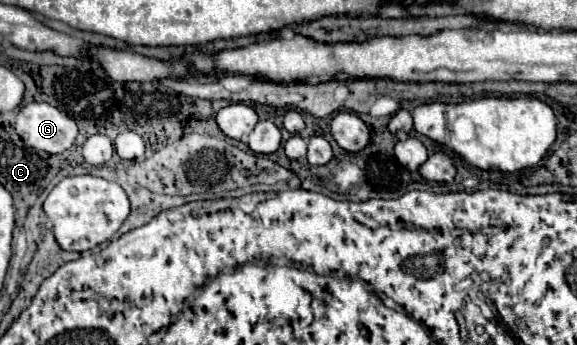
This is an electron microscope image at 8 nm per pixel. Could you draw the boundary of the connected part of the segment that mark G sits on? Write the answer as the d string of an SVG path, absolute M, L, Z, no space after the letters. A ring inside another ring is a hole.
M32 102L20 108L16 132L26 146L38 152L62 154L74 144L78 126L58 108L46 102Z

